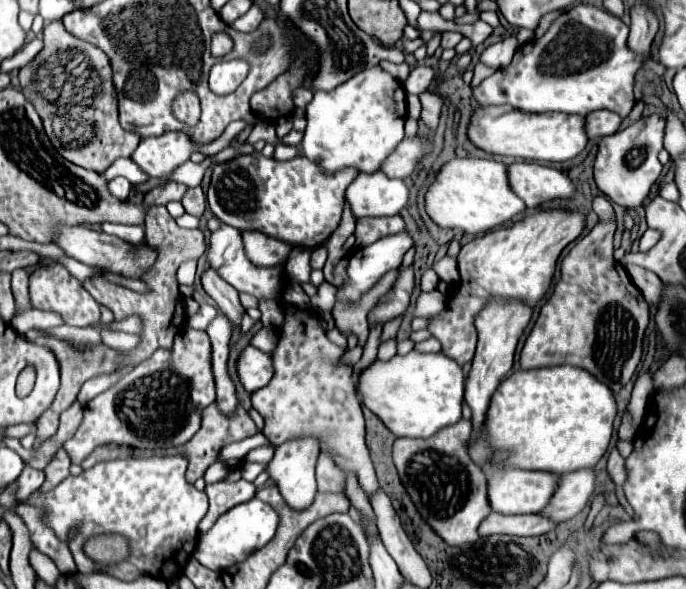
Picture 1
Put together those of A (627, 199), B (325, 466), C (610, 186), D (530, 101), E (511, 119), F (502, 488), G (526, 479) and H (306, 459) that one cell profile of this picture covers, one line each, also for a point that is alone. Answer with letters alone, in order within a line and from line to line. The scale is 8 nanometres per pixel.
A C
B
D
E
F G
H

